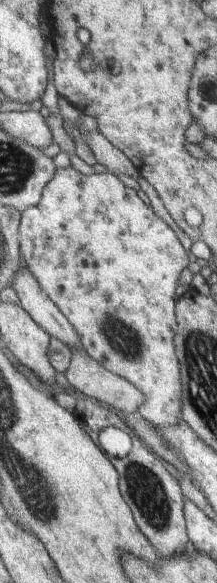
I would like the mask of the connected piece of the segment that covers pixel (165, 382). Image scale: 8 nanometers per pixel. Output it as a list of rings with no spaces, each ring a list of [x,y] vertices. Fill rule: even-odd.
[[[62,167],[56,169],[56,174],[48,182],[44,189],[43,196],[37,206],[31,206],[27,210],[22,210],[24,220],[21,221],[21,254],[25,257],[25,268],[37,280],[41,290],[51,298],[58,306],[58,309],[67,317],[67,320],[73,324],[75,332],[81,338],[81,344],[85,352],[98,362],[104,369],[113,374],[125,378],[135,386],[140,388],[145,394],[145,404],[138,410],[140,415],[157,426],[171,426],[181,421],[181,374],[179,374],[179,362],[175,354],[175,328],[179,328],[179,323],[175,320],[175,298],[177,298],[177,286],[179,286],[179,276],[187,268],[189,254],[181,246],[179,238],[175,232],[153,212],[151,205],[145,204],[135,189],[127,188],[115,173],[104,171],[103,173],[82,174],[73,167]]]

